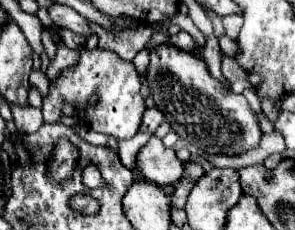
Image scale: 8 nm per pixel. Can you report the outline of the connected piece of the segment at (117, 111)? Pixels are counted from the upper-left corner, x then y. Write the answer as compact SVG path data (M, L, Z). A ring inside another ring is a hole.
M80 48L78 62L70 68L64 68L60 76L50 82L48 96L42 96L44 122L58 122L64 104L70 104L76 112L84 112L84 120L90 130L104 132L118 140L126 140L136 134L136 128L140 126L140 116L146 110L144 98L140 96L140 76L136 76L134 64L122 60L112 50L100 48ZM92 96L96 96L96 104L90 104Z

